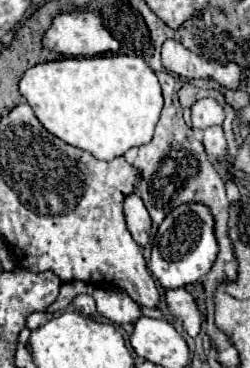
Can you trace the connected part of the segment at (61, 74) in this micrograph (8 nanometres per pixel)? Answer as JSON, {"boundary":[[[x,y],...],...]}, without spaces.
{"boundary":[[[98,55],[98,57],[66,57],[30,67],[20,79],[20,93],[34,109],[38,121],[58,139],[92,153],[98,161],[112,161],[130,147],[146,145],[162,111],[162,89],[156,73],[138,55]]]}

